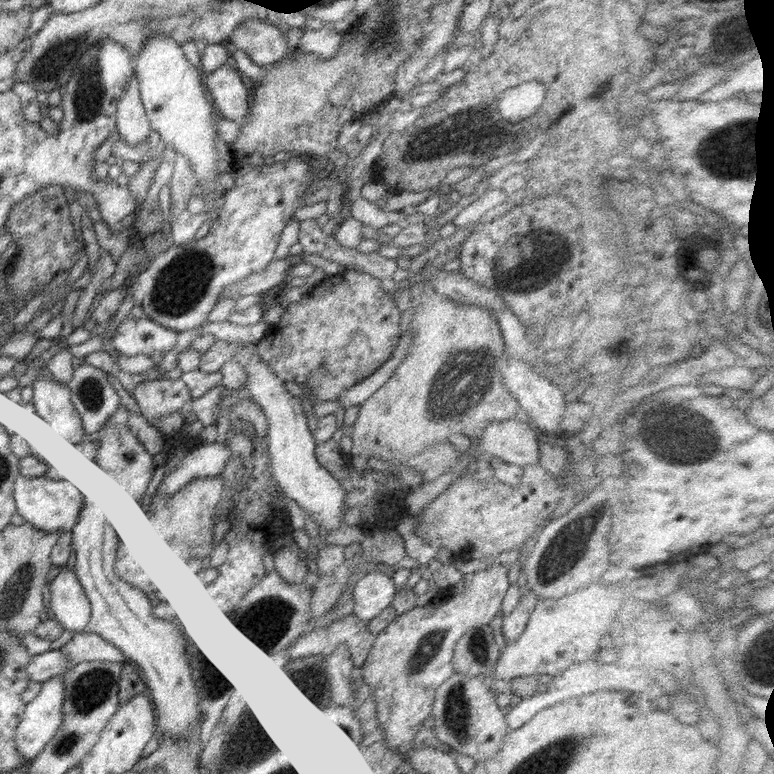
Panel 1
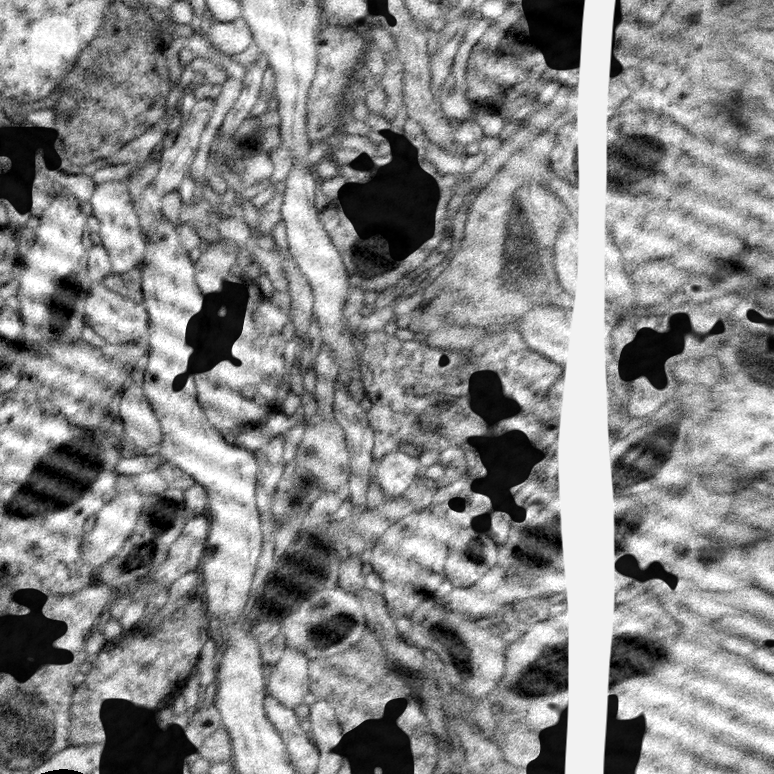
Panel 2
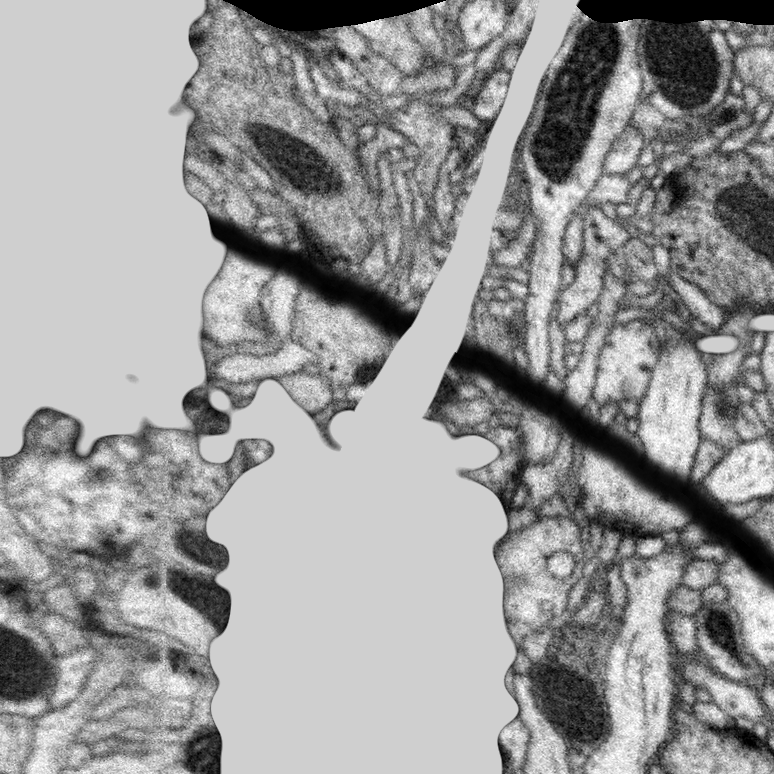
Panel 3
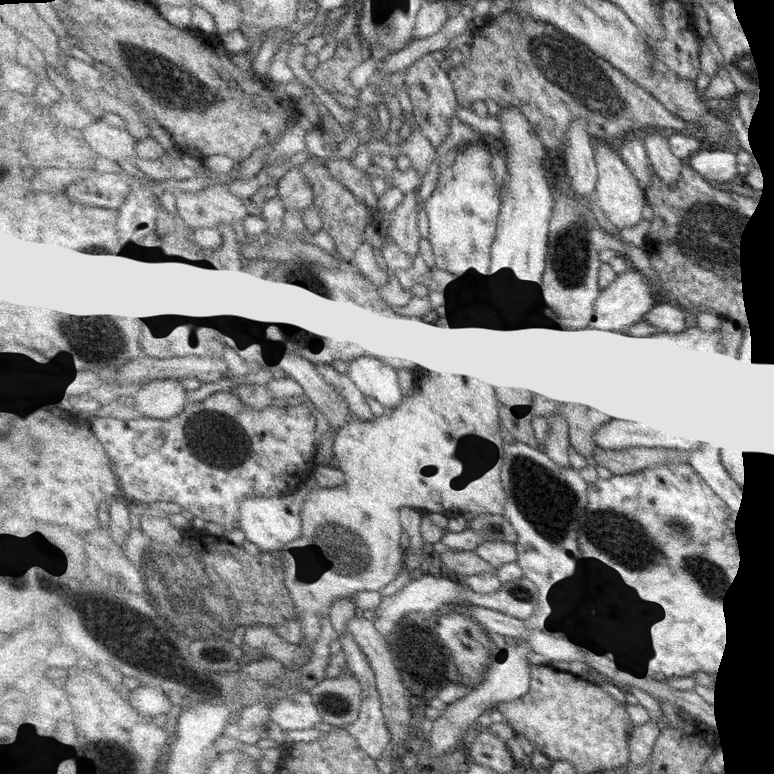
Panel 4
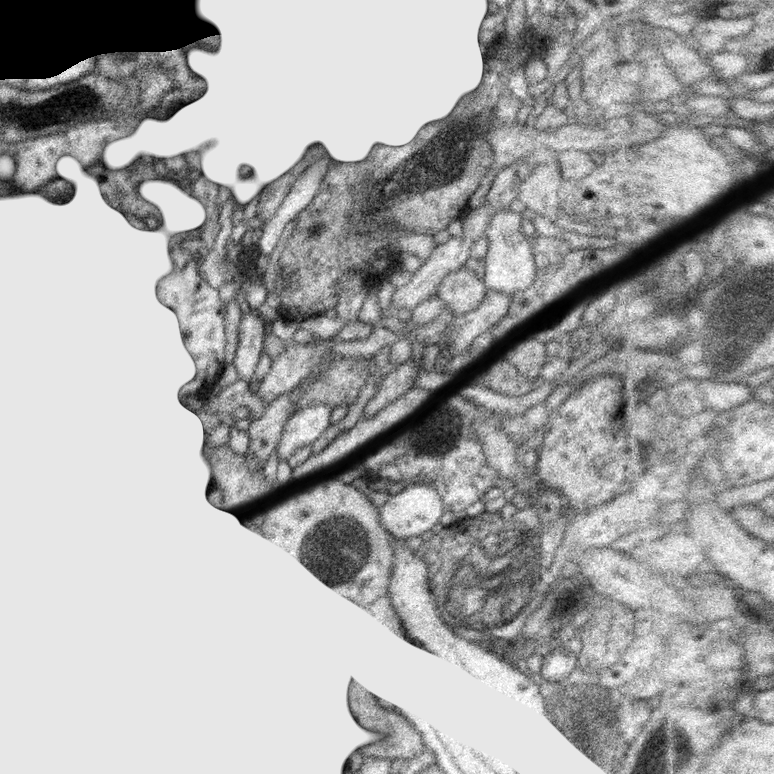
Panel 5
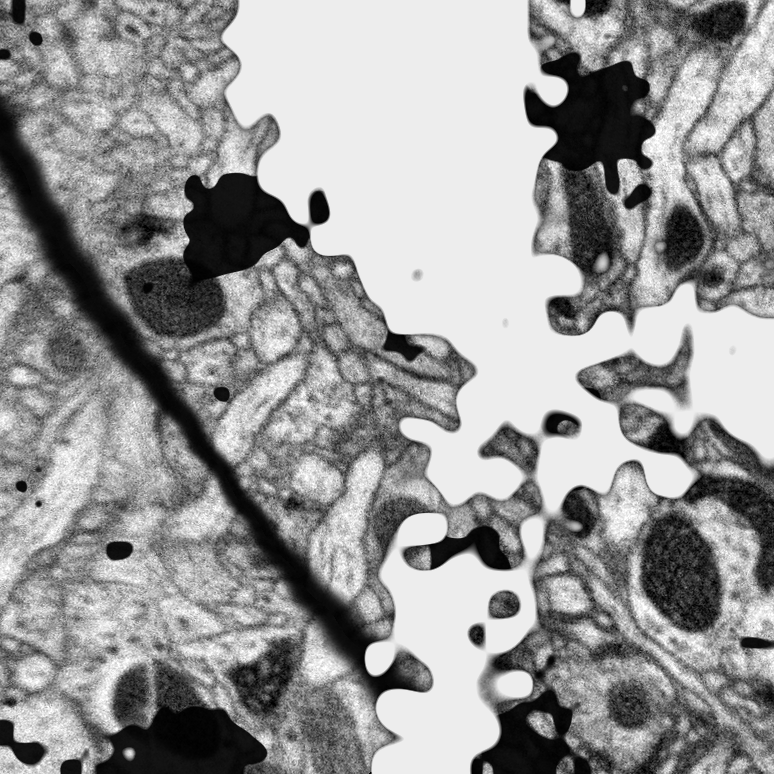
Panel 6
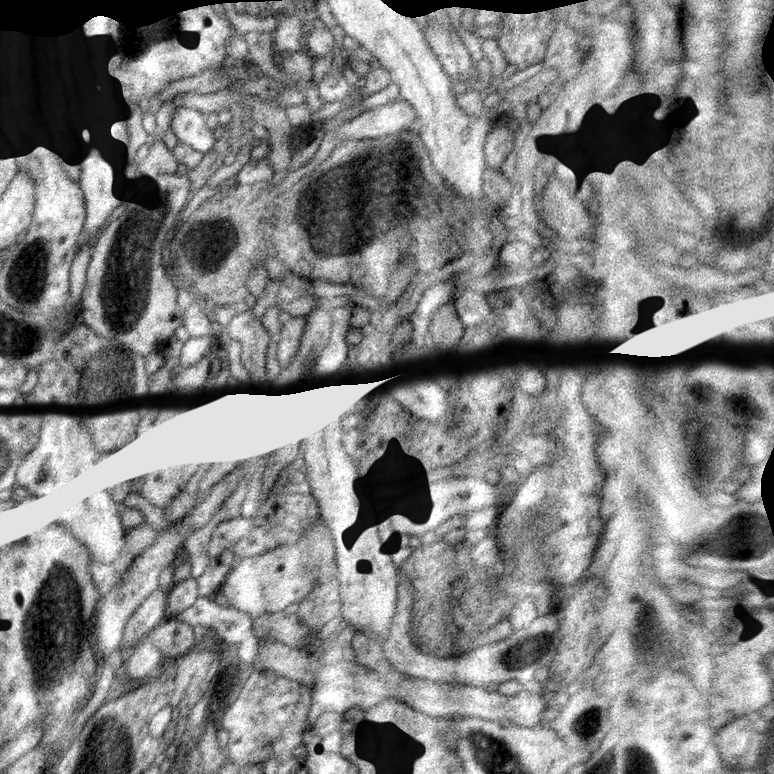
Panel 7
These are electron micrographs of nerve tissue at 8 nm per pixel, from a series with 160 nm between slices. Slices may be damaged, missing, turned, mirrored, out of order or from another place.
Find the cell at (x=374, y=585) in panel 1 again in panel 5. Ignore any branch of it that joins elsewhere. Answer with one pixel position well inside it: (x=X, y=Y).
(x=411, y=510)

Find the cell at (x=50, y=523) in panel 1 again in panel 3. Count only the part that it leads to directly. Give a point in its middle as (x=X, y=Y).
(x=756, y=468)

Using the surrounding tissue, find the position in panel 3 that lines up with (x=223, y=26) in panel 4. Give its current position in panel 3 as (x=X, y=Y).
(x=381, y=121)

